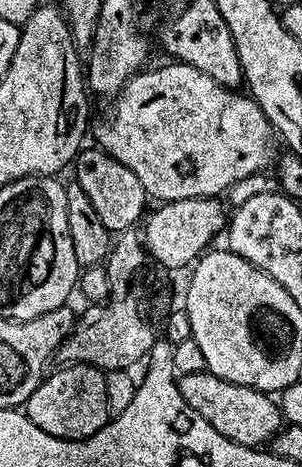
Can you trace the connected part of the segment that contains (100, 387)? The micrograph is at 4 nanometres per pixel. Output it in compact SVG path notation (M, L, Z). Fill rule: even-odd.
M87 364L61 366L53 371L42 379L31 398L25 401L25 415L35 426L39 426L39 430L60 440L86 440L88 436L94 436L111 419L105 372Z

